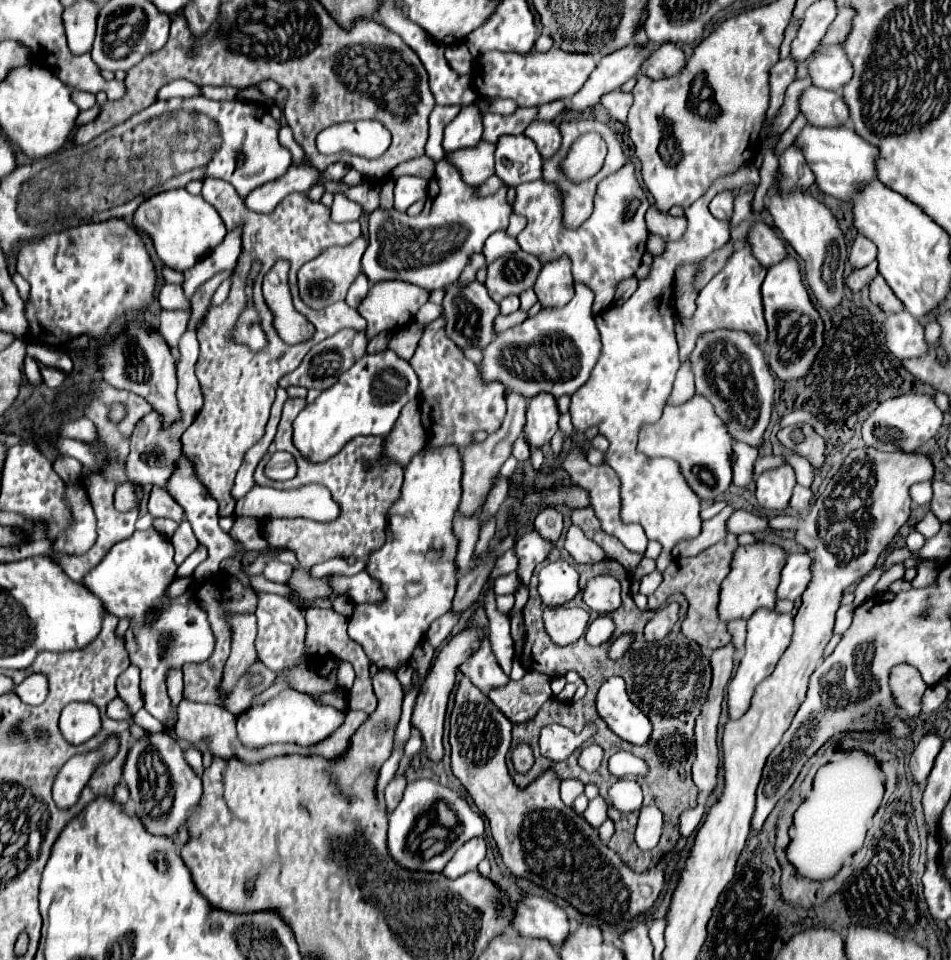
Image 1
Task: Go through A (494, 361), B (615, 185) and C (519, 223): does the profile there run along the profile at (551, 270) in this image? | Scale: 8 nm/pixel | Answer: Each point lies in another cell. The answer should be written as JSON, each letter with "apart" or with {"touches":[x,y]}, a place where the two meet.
{"A":{"touches":[565,303]},"B":{"touches":[570,261]},"C":"apart"}

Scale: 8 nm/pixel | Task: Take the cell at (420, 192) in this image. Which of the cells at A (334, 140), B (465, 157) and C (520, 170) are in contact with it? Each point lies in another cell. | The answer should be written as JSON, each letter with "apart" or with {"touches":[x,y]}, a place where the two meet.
{"A":"apart","B":"apart","C":"apart"}

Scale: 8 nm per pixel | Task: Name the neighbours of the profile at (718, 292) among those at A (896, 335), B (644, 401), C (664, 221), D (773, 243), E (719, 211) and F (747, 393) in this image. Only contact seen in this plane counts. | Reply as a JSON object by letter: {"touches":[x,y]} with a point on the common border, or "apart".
{"A":"apart","B":{"touches":[676,340]},"C":"apart","D":{"touches":[755,255]},"E":"apart","F":{"touches":[725,328]}}

